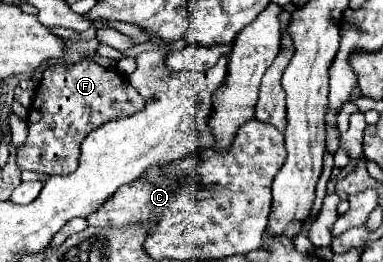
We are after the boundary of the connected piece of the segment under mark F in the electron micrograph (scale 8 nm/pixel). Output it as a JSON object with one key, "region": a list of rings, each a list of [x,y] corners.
{"region":[[[92,58],[76,64],[50,64],[40,86],[36,86],[28,108],[28,138],[18,150],[18,166],[44,174],[66,174],[78,166],[80,144],[88,132],[100,124],[132,116],[144,108],[142,96],[128,84],[126,76],[114,68],[104,68]]]}

